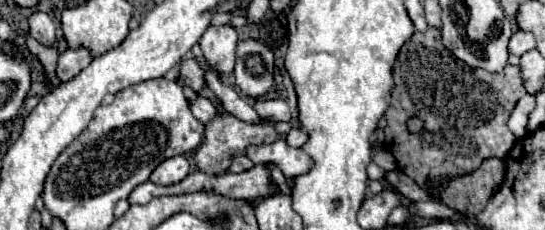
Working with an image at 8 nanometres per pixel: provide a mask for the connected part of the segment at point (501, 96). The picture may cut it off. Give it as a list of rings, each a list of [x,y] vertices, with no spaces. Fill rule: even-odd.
[[[429,27],[423,33],[415,31],[401,47],[393,77],[393,101],[385,111],[385,149],[395,157],[397,167],[419,187],[431,191],[445,187],[453,177],[479,169],[489,157],[503,159],[517,143],[517,137],[507,127],[507,119],[517,101],[527,93],[519,67],[507,65],[501,73],[473,69],[445,49],[439,29]],[[411,115],[419,115],[427,123],[417,135],[405,129],[405,121]],[[429,179],[433,181],[431,185],[427,185]]]

